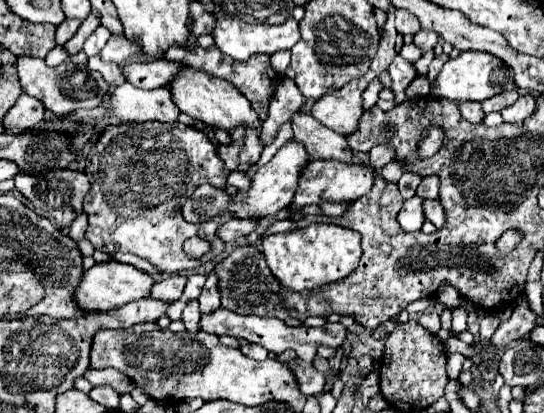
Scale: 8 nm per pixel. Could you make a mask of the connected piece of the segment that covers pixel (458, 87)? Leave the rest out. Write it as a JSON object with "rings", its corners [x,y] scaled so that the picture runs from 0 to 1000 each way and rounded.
{"rings":[[[847,126],[840,140],[822,145],[796,199],[796,228],[829,247],[888,247],[928,218],[950,218],[943,179],[925,150],[895,126]]]}

